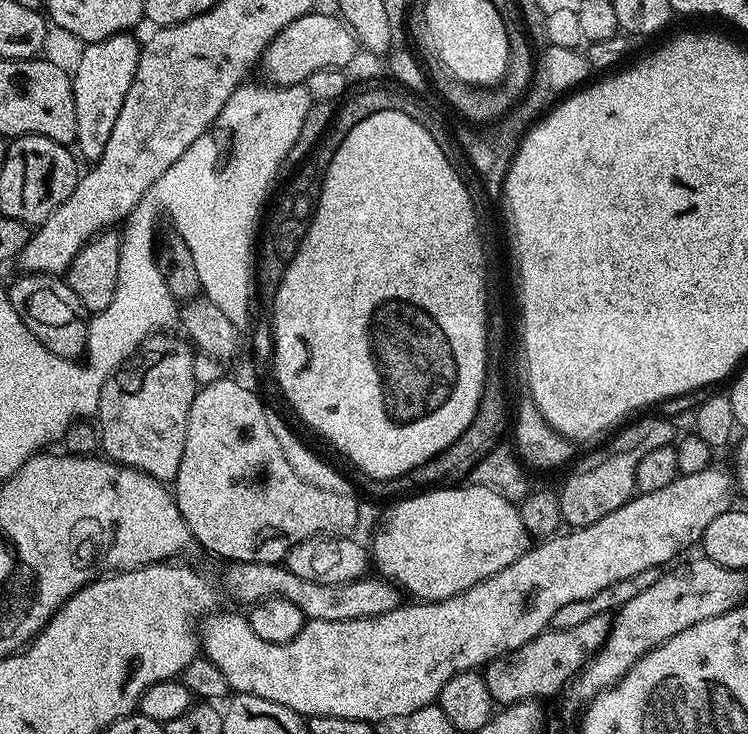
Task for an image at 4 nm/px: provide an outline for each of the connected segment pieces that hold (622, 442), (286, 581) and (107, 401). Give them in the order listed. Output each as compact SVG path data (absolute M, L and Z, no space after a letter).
M644 414L636 418L641 420L633 419L625 423L611 437L613 440L605 448L600 448L597 452L582 457L581 460L579 457L571 465L572 473L565 478L564 485L558 488L560 519L569 529L590 526L598 522L598 518L606 518L606 514L618 510L618 506L622 506L637 495L638 462L642 462L642 458L646 458L650 450L669 447L677 439L678 431L676 432L675 426L670 421L663 420L660 416L648 415L652 414Z
M233 563L225 578L224 584L228 592L240 604L255 606L265 600L289 600L298 610L302 610L305 621L321 620L322 622L346 622L347 620L361 620L371 616L381 616L390 610L401 607L402 590L391 580L375 578L361 578L350 582L334 582L323 584L317 580L307 580L294 574L283 563L257 564Z
M172 334L149 336L140 351L128 359L123 368L106 378L98 413L99 447L103 455L107 459L115 460L117 464L126 465L127 468L137 468L161 482L172 482L176 479L178 466L182 462L182 450L186 450L186 426L190 418L190 406L198 391L196 360L192 357L193 349L189 341L179 335L168 335Z

